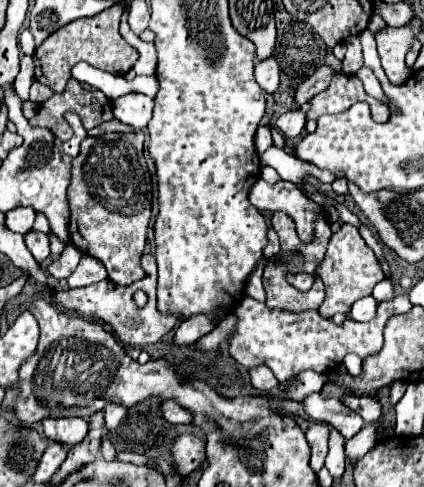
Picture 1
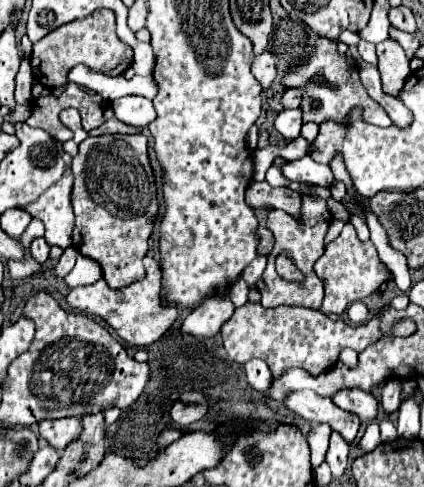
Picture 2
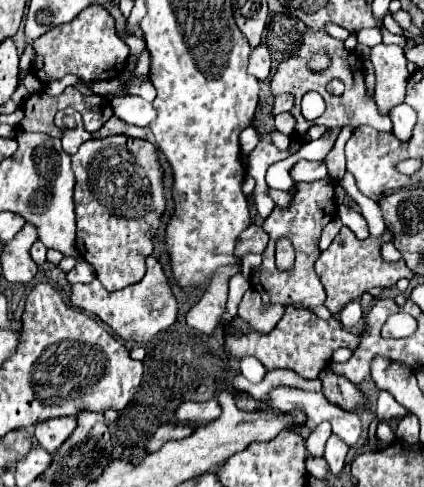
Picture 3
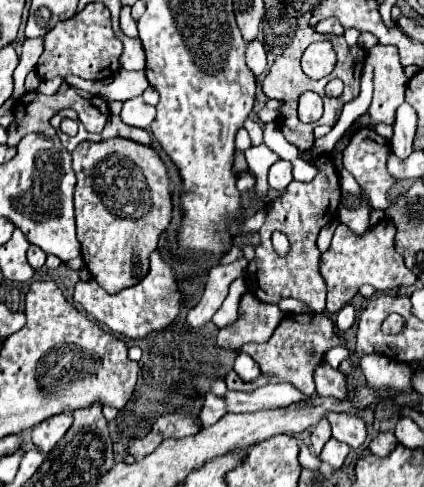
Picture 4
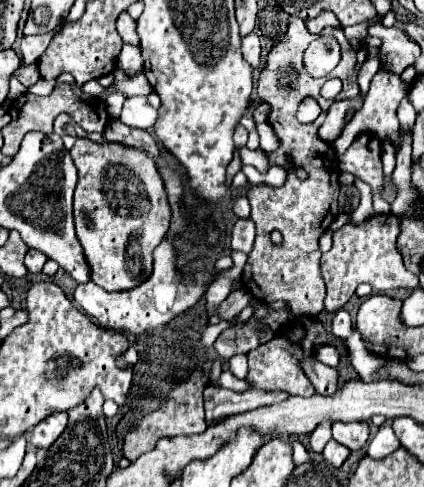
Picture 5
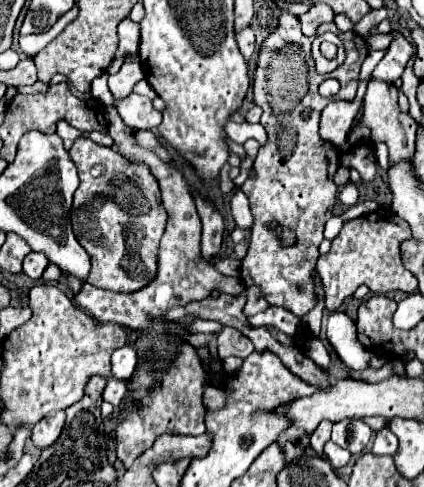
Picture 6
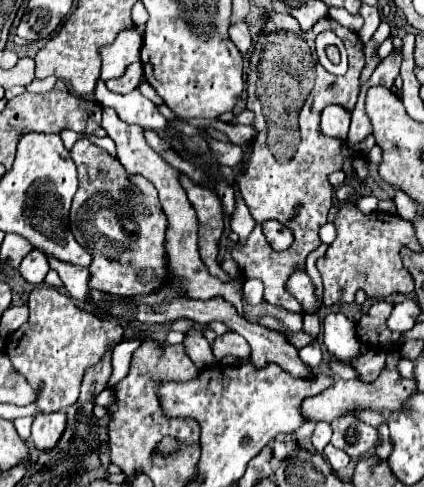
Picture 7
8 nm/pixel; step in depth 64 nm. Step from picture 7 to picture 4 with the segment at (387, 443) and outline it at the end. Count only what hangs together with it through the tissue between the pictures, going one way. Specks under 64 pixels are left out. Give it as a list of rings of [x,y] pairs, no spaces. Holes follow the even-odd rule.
[[[385,431],[377,435],[370,443],[369,449],[373,455],[386,456],[398,444],[394,432]]]

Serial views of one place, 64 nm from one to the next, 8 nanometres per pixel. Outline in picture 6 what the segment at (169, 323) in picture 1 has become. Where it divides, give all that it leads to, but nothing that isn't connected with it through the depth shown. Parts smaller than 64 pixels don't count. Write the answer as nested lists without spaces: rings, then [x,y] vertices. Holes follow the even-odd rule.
[[[108,108],[106,110],[106,122],[108,122],[108,134],[114,138],[114,142],[120,146],[120,154],[126,156],[132,162],[144,162],[152,168],[152,174],[156,176],[160,190],[162,190],[162,204],[168,212],[168,224],[166,224],[166,232],[160,240],[160,248],[158,248],[158,272],[156,278],[146,284],[144,288],[136,290],[136,292],[128,292],[128,294],[120,294],[120,292],[110,292],[110,290],[100,290],[92,284],[84,284],[80,288],[80,292],[76,294],[76,302],[82,310],[86,310],[92,318],[100,320],[100,322],[108,322],[108,324],[118,324],[122,328],[130,328],[130,330],[144,330],[148,328],[152,322],[160,320],[168,310],[196,302],[196,300],[204,300],[210,296],[212,290],[220,290],[226,294],[240,294],[244,292],[244,282],[240,278],[234,276],[224,276],[218,270],[214,270],[214,266],[206,266],[206,262],[200,260],[200,232],[202,232],[202,224],[200,218],[196,214],[196,206],[194,200],[188,192],[188,186],[182,178],[182,174],[172,168],[170,164],[162,162],[154,152],[140,148],[134,138],[132,138],[132,128],[126,128],[120,114],[116,112],[116,108]]]

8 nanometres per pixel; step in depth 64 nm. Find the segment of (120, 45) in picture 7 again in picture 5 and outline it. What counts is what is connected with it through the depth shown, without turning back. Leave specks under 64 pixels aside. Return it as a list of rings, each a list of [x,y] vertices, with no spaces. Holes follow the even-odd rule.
[[[122,12],[118,16],[118,34],[122,36],[124,42],[134,46],[139,45],[139,37],[136,34],[136,22],[130,18],[128,12]]]

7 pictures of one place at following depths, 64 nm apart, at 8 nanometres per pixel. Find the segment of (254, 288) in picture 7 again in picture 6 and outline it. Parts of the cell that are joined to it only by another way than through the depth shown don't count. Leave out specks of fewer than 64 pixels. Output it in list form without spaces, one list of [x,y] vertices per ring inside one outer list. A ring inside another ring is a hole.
[[[256,285],[246,288],[246,297],[247,302],[243,309],[245,316],[255,315],[265,311],[270,306]]]

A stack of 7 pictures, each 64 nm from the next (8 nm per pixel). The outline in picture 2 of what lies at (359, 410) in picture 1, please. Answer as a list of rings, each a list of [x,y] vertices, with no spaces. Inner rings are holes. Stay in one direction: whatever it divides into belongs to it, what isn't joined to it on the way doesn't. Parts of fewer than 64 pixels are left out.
[[[340,390],[336,392],[336,396],[332,396],[332,400],[348,412],[354,412],[356,416],[360,416],[360,420],[364,422],[372,422],[378,416],[378,400],[364,392],[364,390]]]

